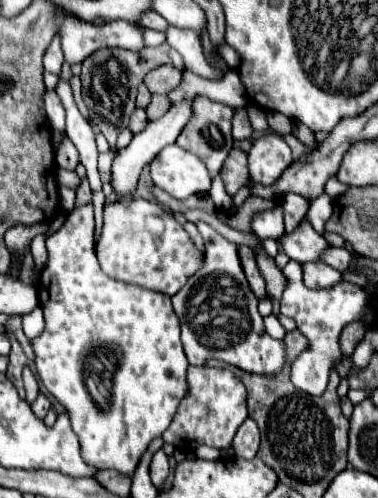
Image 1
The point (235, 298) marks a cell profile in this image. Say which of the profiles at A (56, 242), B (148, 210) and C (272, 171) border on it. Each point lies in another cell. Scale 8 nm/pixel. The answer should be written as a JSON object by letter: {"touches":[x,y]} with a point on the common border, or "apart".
{"A":{"touches":[180,331]},"B":{"touches":[191,275]},"C":"apart"}

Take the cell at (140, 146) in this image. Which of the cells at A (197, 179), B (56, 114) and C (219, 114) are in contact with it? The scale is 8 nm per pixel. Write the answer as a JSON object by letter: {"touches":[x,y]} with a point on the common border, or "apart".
{"A":{"touches":[160,151]},"B":"apart","C":{"touches":[186,122]}}

